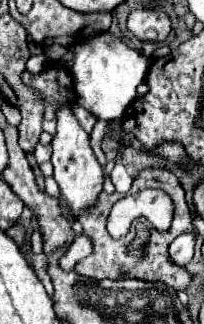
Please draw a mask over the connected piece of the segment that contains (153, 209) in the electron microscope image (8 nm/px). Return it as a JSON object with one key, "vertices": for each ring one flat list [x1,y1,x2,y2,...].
{"vertices":[[143,189,133,195,125,195,111,209,107,229,111,237,121,239,129,233,137,219,145,219,157,231,167,231,173,221,173,201,161,189]]}

